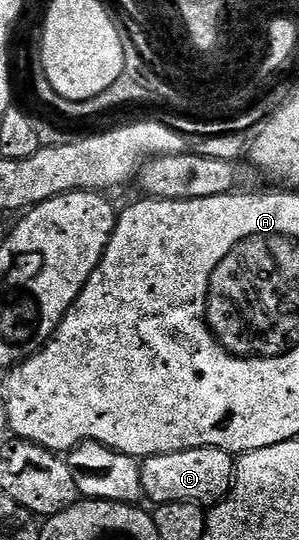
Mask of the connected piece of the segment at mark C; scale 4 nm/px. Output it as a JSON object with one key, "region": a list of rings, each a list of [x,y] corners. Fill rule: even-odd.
{"region":[[[195,448],[174,454],[149,456],[140,465],[144,496],[159,506],[170,502],[186,502],[211,506],[223,500],[232,488],[232,478],[236,474],[233,453],[217,448]]]}

